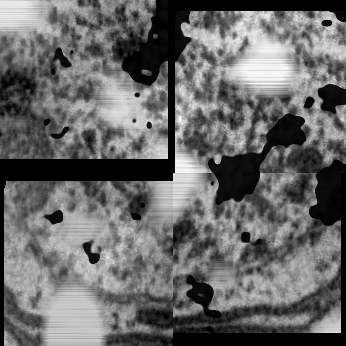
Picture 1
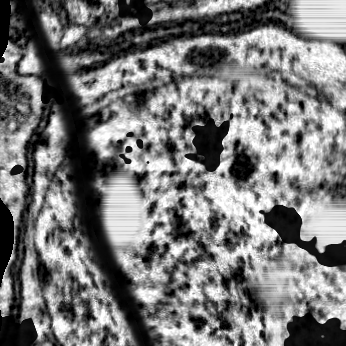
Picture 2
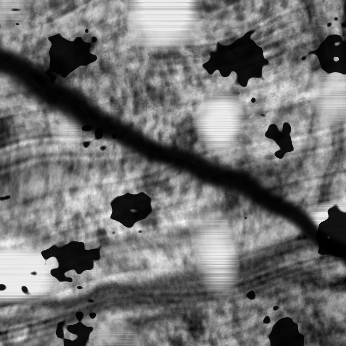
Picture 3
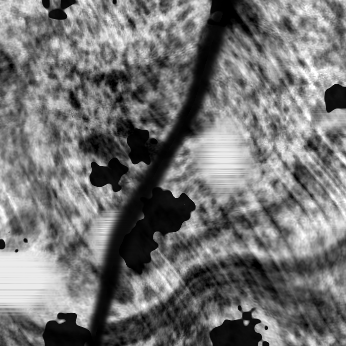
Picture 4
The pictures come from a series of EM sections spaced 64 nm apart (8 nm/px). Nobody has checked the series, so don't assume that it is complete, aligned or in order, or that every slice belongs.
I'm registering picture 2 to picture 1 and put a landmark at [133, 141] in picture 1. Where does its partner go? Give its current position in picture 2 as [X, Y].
[242, 208]

